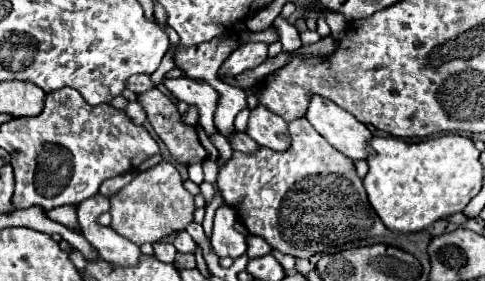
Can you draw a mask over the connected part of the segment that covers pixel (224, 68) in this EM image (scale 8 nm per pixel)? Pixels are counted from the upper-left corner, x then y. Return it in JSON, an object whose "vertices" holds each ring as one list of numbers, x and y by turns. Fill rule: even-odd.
{"vertices":[[244,44,240,48,236,48,220,66,218,70,218,78,234,78,246,70,252,70,256,66,260,66,268,56,268,46,266,44]]}

